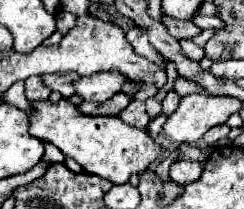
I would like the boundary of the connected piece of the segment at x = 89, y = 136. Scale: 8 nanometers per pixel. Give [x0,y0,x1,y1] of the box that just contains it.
[29,98,163,184]

